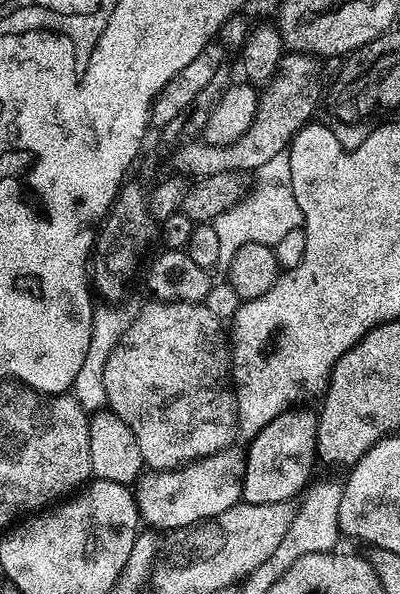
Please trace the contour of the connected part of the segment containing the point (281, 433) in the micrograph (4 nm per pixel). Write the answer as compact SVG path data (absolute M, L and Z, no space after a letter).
M309 406L288 408L283 414L271 418L271 422L267 422L267 426L263 426L263 430L259 430L259 434L252 437L248 444L249 452L244 453L245 481L241 487L244 503L266 504L300 497L310 483L309 475L317 460L317 412L309 409Z

